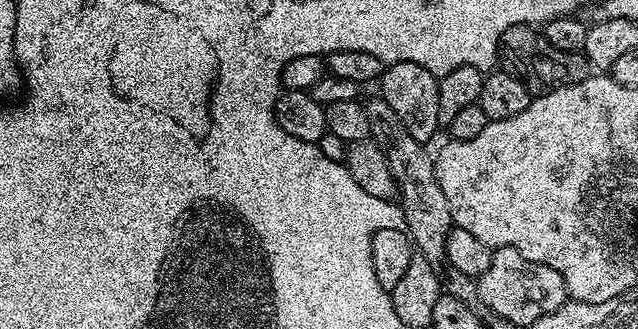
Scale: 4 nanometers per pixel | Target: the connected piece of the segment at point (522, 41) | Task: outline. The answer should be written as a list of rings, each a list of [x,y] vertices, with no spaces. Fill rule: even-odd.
[[[528,24],[508,26],[500,38],[498,54],[501,67],[534,94],[549,92],[551,88],[563,88],[565,84],[575,84],[592,75],[590,64],[582,52],[556,50],[556,46],[548,42],[545,31]]]

